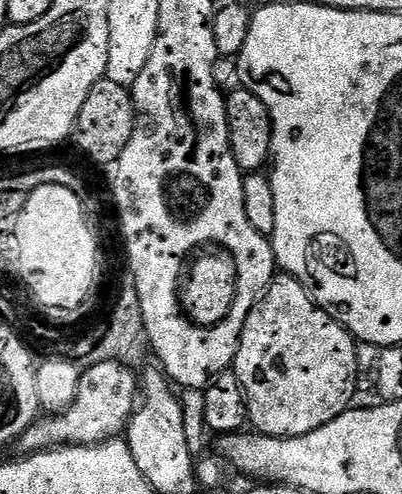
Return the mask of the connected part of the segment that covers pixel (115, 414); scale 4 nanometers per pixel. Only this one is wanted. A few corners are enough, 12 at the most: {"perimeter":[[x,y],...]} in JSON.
{"perimeter":[[124,362],[81,372],[71,409],[38,418],[22,452],[126,434],[139,379]]}

